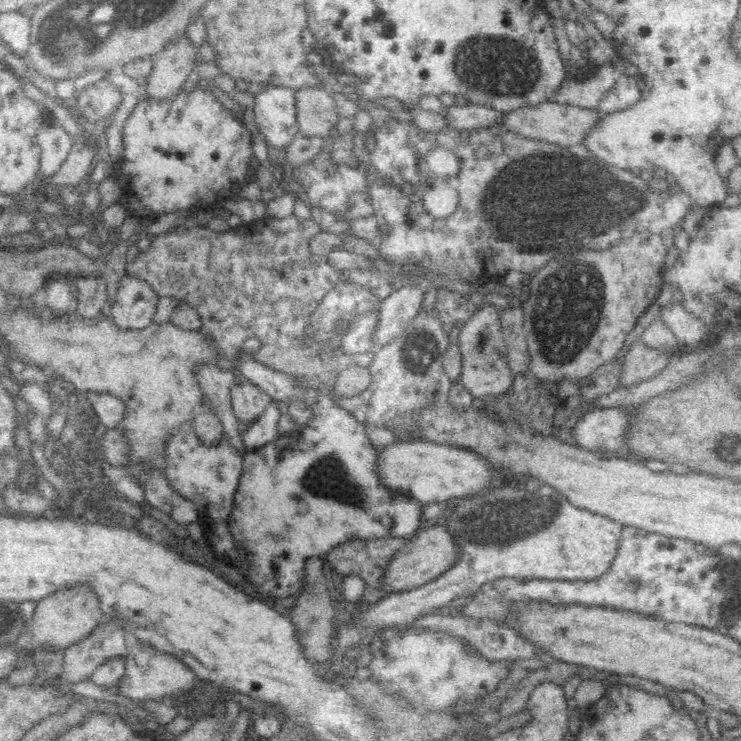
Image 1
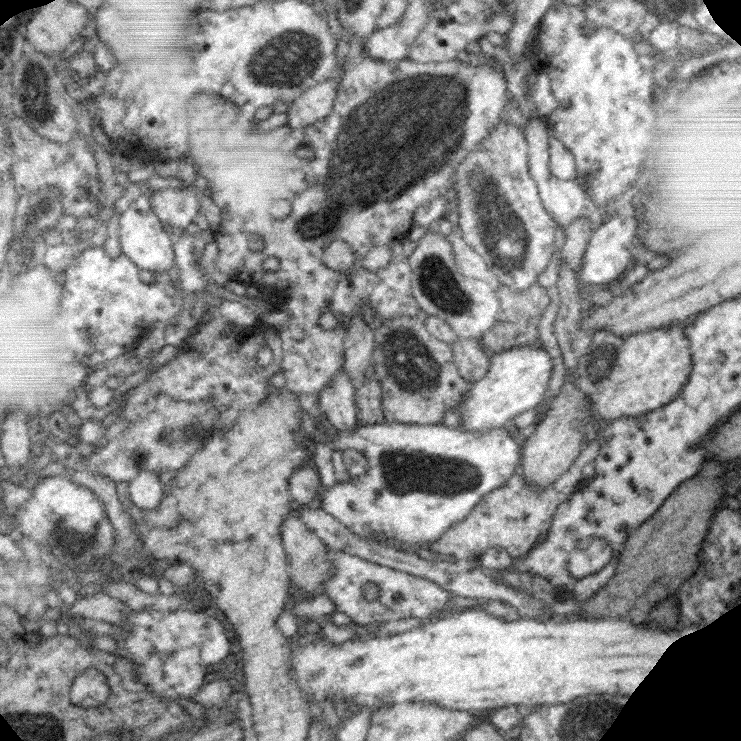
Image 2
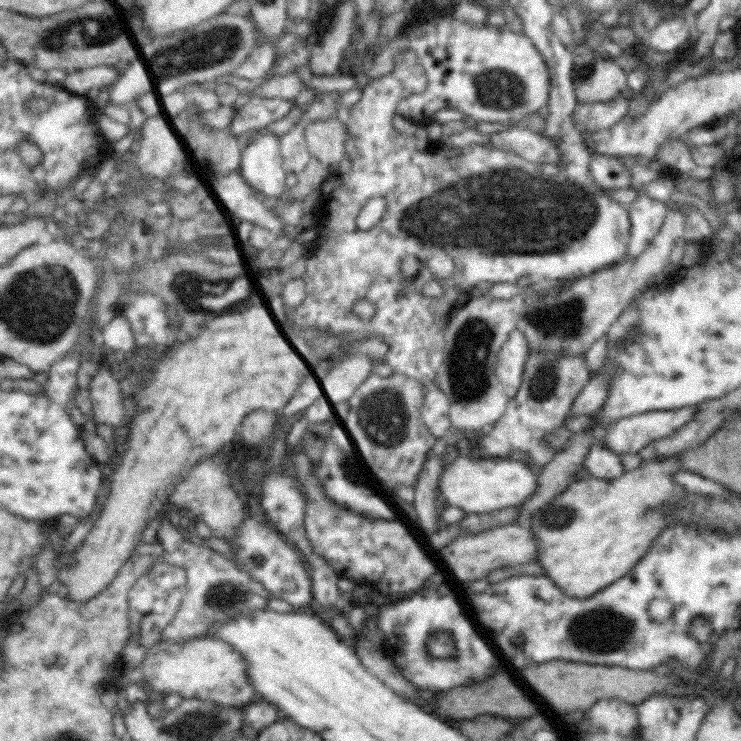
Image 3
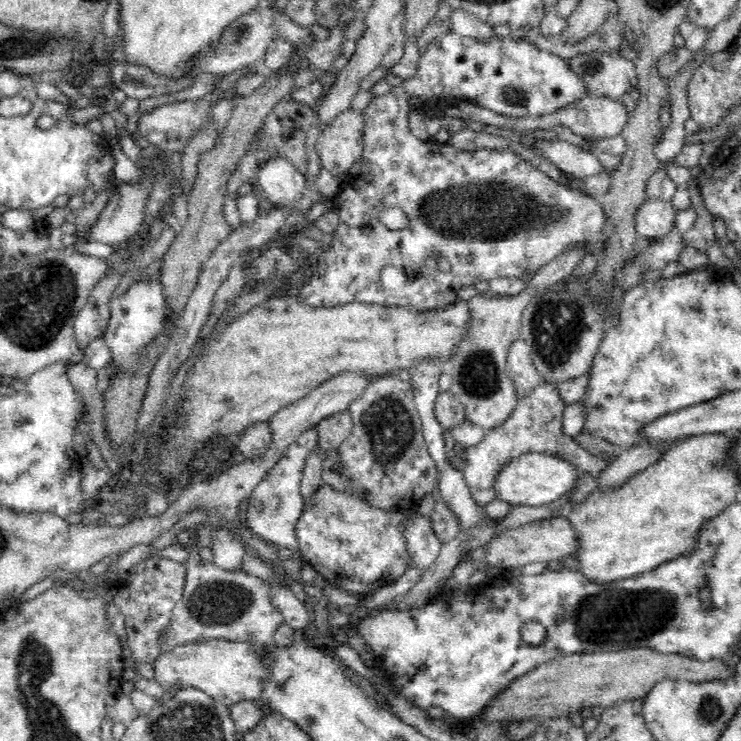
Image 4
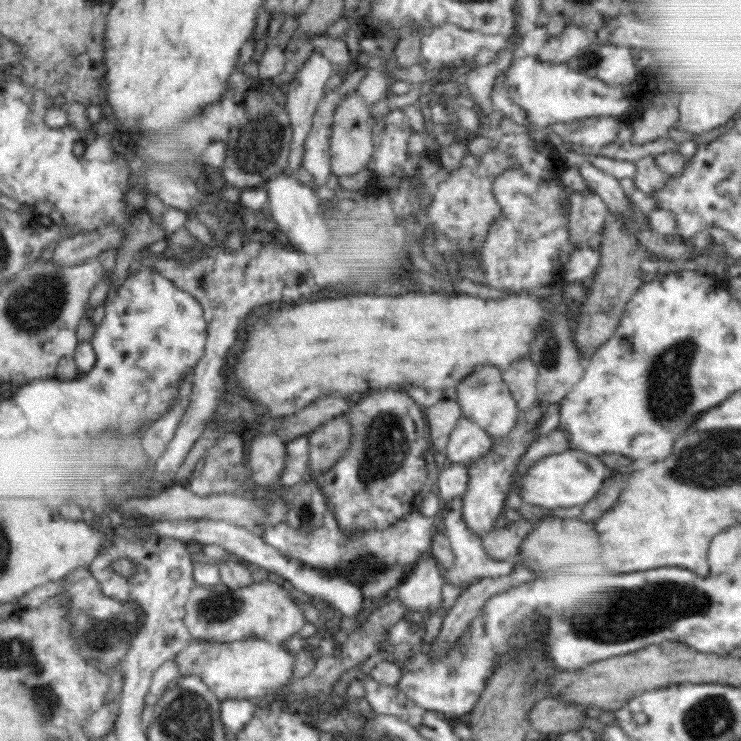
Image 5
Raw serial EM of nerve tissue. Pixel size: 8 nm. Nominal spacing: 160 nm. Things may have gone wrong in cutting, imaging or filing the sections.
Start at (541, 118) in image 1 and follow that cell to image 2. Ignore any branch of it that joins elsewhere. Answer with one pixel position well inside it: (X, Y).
(391, 44)

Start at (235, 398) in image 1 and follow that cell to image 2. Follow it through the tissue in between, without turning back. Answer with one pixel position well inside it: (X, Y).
(306, 484)

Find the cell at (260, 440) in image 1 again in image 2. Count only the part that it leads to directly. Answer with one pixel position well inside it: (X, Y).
(397, 133)

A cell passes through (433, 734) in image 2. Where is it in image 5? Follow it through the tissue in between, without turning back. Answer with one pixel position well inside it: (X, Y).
(248, 669)

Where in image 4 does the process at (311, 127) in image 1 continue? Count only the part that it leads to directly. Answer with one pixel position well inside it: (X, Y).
(340, 146)

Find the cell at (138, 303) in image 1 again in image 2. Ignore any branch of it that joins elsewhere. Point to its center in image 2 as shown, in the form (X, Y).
(147, 490)

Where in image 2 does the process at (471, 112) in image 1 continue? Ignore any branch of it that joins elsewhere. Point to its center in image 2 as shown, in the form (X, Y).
(311, 105)

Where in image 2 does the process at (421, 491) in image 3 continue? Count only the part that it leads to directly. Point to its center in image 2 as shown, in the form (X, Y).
(473, 359)

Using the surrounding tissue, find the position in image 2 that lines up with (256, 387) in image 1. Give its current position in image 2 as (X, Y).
(292, 455)

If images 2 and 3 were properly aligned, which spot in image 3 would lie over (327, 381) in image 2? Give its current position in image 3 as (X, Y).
(320, 357)

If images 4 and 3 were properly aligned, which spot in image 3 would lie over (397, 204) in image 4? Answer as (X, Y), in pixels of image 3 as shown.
(390, 208)

